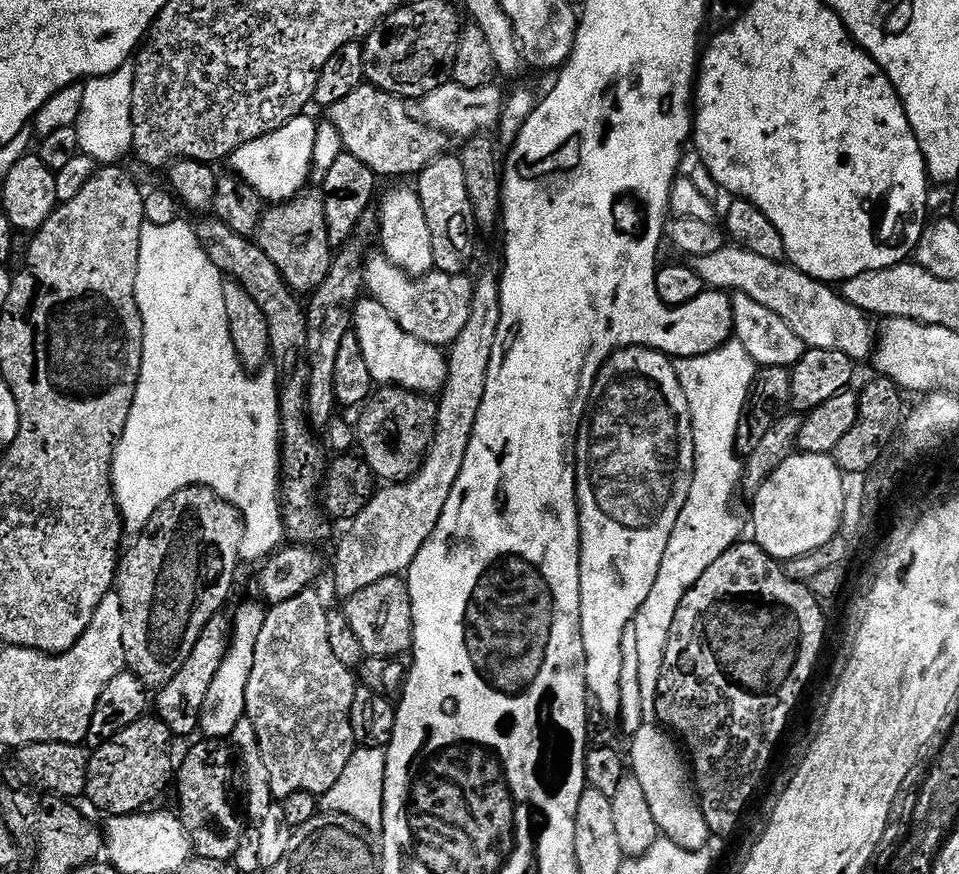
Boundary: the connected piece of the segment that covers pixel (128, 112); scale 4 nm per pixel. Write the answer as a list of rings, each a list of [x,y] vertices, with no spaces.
[[[131,63],[122,65],[117,72],[89,79],[84,84],[82,110],[75,122],[81,153],[100,166],[116,166],[124,155],[132,152],[134,126],[132,125],[132,91],[136,70]]]

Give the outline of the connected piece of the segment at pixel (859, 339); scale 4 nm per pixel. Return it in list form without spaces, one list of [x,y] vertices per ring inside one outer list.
[[[725,246],[714,250],[714,254],[695,257],[694,269],[709,289],[723,290],[728,294],[741,292],[754,298],[754,302],[762,302],[766,310],[774,310],[774,314],[778,314],[778,318],[782,318],[782,322],[786,322],[786,326],[790,326],[790,330],[794,330],[794,334],[798,334],[798,338],[802,338],[808,348],[842,350],[842,354],[846,354],[854,362],[861,362],[860,360],[867,356],[869,359],[873,355],[874,328],[868,325],[869,317],[850,306],[850,302],[846,302],[839,291],[830,289],[833,287],[825,281],[810,278],[805,272],[792,267],[791,263],[762,258],[758,254],[750,254],[750,250],[745,248]]]

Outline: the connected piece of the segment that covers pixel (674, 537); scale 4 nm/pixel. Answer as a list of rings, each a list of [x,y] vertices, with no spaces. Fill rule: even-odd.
[[[735,338],[713,352],[677,359],[675,366],[682,394],[686,394],[690,406],[696,465],[690,494],[678,514],[674,534],[670,534],[670,546],[666,546],[658,578],[654,578],[654,586],[634,621],[638,634],[638,687],[642,690],[642,714],[648,722],[656,720],[656,695],[662,678],[662,662],[666,658],[666,642],[682,598],[686,598],[698,578],[741,539],[740,520],[732,509],[736,488],[738,492],[742,484],[742,460],[736,455],[736,435],[748,391],[758,371],[757,364]]]

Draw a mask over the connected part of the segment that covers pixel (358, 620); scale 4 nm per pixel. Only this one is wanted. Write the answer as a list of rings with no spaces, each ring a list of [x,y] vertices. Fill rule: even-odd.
[[[404,576],[382,578],[382,582],[374,582],[366,586],[366,590],[358,590],[358,594],[347,597],[343,604],[344,616],[350,622],[350,630],[354,630],[358,642],[362,642],[365,656],[400,658],[411,649],[412,603]]]

